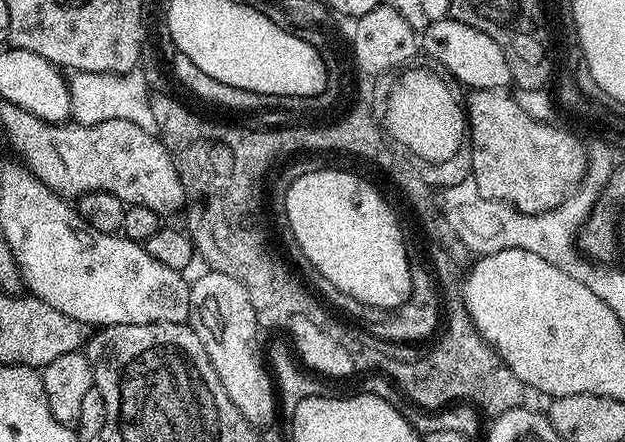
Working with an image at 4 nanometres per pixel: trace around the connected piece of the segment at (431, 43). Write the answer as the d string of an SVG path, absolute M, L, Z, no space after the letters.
M452 17L434 19L428 26L426 31L420 32L419 47L438 63L436 66L442 72L450 71L463 86L473 91L495 91L510 86L511 69L507 57L500 45L483 33L483 29L475 29Z

